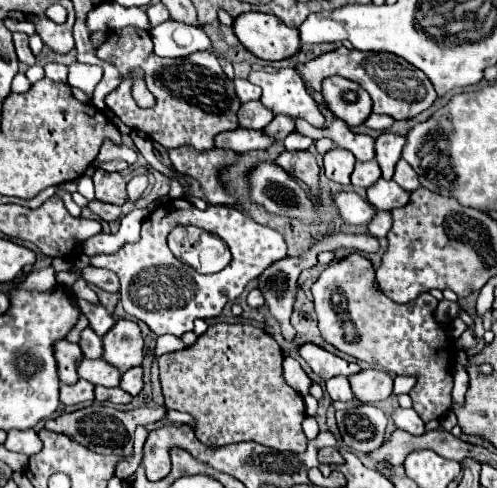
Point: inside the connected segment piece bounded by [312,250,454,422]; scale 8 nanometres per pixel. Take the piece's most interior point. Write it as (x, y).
(352, 315)

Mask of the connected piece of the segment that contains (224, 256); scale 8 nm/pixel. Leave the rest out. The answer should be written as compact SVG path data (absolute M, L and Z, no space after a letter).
M174 228L168 236L168 248L200 274L220 272L230 262L230 250L224 240L200 228Z

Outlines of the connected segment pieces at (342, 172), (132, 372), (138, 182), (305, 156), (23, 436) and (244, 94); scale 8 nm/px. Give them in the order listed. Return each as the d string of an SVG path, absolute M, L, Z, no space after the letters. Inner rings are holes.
M332 148L324 154L324 174L330 180L336 180L336 182L348 186L350 174L354 170L354 162L356 162L356 158L352 158L352 154L348 154L346 150Z
M130 368L130 370L126 370L122 374L120 388L126 390L128 394L136 396L142 390L142 368Z
M134 176L134 178L128 182L128 186L126 186L128 200L130 200L130 202L136 202L136 200L144 194L146 184L148 184L148 178L146 178L146 176Z
M296 150L296 152L280 152L276 158L276 164L282 166L288 174L302 180L306 186L310 186L312 194L318 192L318 164L316 158L308 150Z
M10 430L4 446L10 452L22 452L26 456L34 456L42 448L42 442L34 430L28 430L28 432L26 430Z
M234 78L234 90L240 98L240 102L250 102L250 100L260 100L260 86L254 86L248 80L242 78Z

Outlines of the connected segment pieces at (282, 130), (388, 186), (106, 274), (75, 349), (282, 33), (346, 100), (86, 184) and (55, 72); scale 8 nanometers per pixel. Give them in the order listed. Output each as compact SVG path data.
M280 114L280 116L274 116L274 120L264 128L264 134L268 134L270 138L276 138L276 140L284 140L286 134L292 130L296 130L296 128L294 128L290 116Z
M380 178L374 186L368 188L368 202L372 202L372 206L376 206L378 210L392 210L392 208L400 208L408 202L410 192L402 190L394 180L384 180Z
M86 266L86 268L82 270L82 278L84 278L88 284L94 284L94 286L106 290L106 292L118 292L118 288L120 288L116 274L112 274L110 270L104 270L104 268Z
M56 340L54 344L56 344L54 346L54 356L56 356L56 364L58 364L58 378L60 378L60 382L64 382L64 384L76 382L78 380L76 366L84 358L80 346L72 344L68 340L60 340L60 342Z
M246 12L234 18L232 30L240 44L262 60L282 60L300 50L296 28L288 28L276 16Z
M330 76L322 80L322 96L332 114L348 126L360 126L372 112L370 96L352 80Z
M82 176L80 180L78 180L78 192L86 198L86 200L92 200L94 198L94 186L92 186L92 178L90 176Z
M48 62L44 66L44 74L46 78L54 80L54 82L66 82L66 76L68 76L68 68L64 64L56 64L56 62Z

